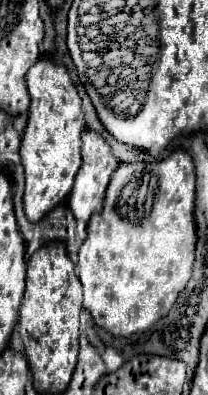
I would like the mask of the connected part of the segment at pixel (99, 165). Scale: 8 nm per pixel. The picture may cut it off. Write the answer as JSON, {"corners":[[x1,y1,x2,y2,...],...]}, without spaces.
{"corners":[[85,130,81,134,81,168,77,172,77,178,75,178,75,186,71,190,71,196,69,196,69,210,73,212,75,220,79,222,89,222,89,218,99,212,103,208,103,202,105,202,105,190,107,190,107,184,111,180,111,174,115,172,115,168,119,166,117,158,111,154,111,148,107,144,107,140,93,132,93,130]]}

